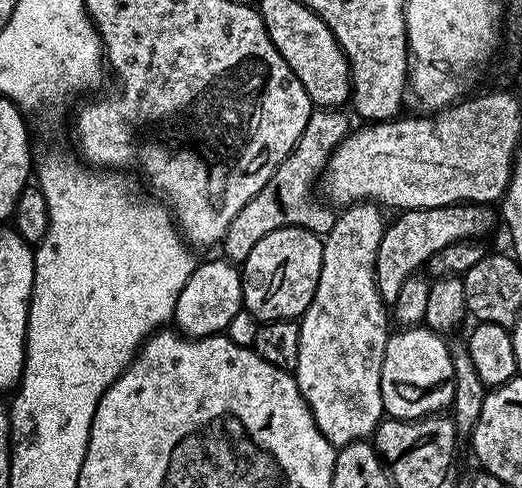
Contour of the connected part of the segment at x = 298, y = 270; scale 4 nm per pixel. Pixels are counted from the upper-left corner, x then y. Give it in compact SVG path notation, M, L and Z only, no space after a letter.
M282 228L273 230L273 234L265 234L257 246L245 258L241 265L243 278L243 308L252 312L261 322L268 320L295 320L302 317L307 307L313 302L313 294L317 290L317 282L321 278L321 262L323 261L323 240L304 228Z

